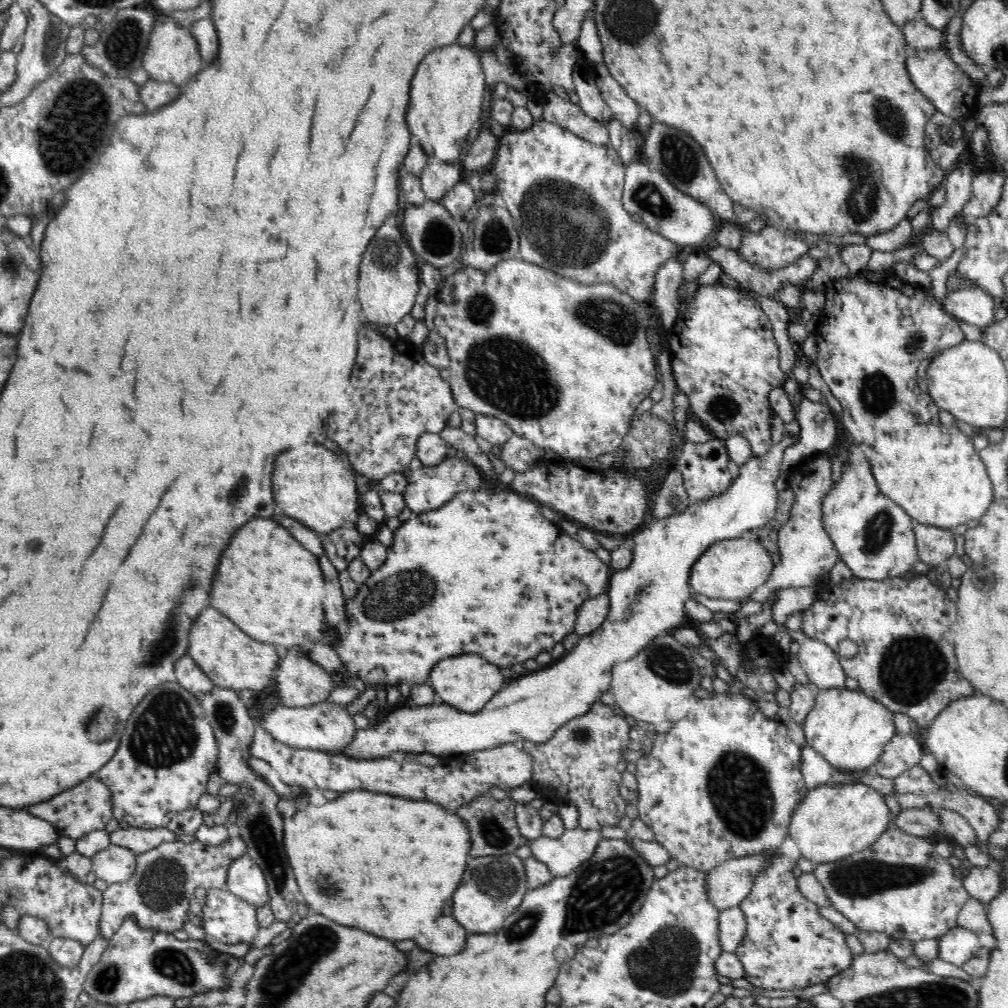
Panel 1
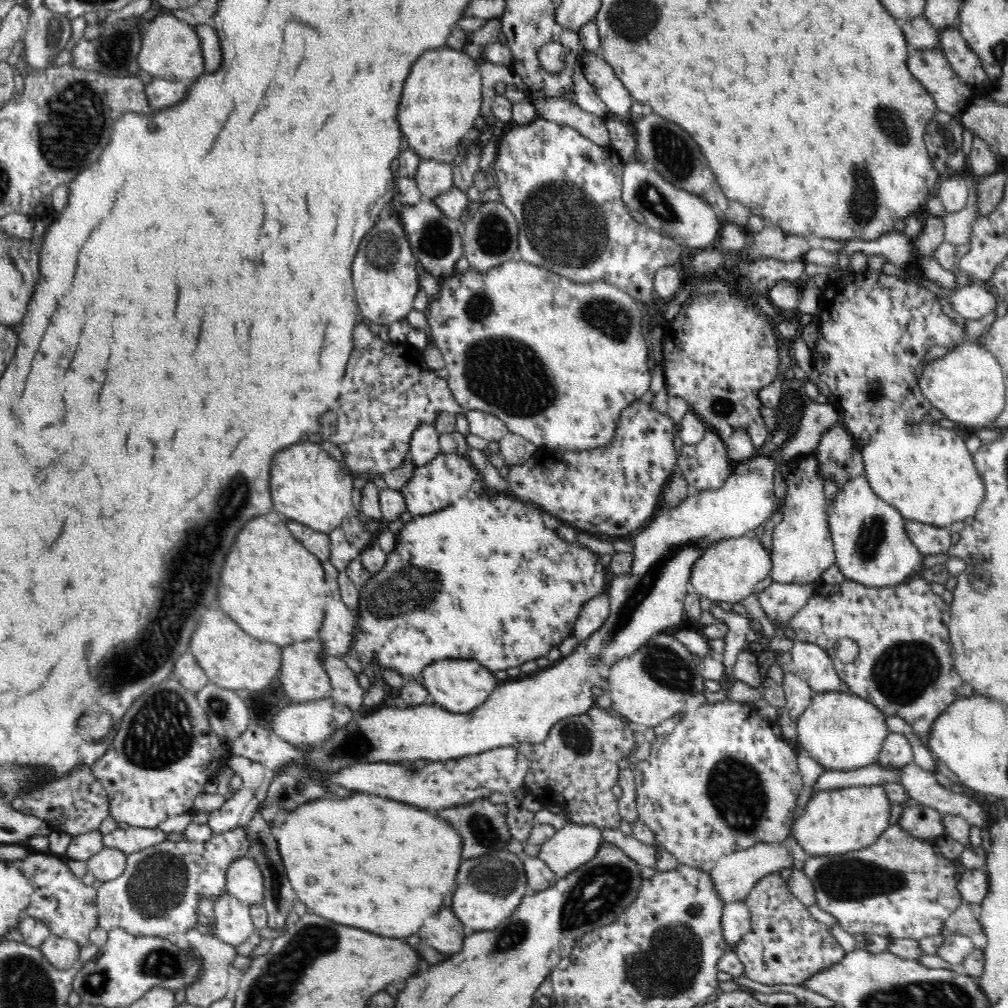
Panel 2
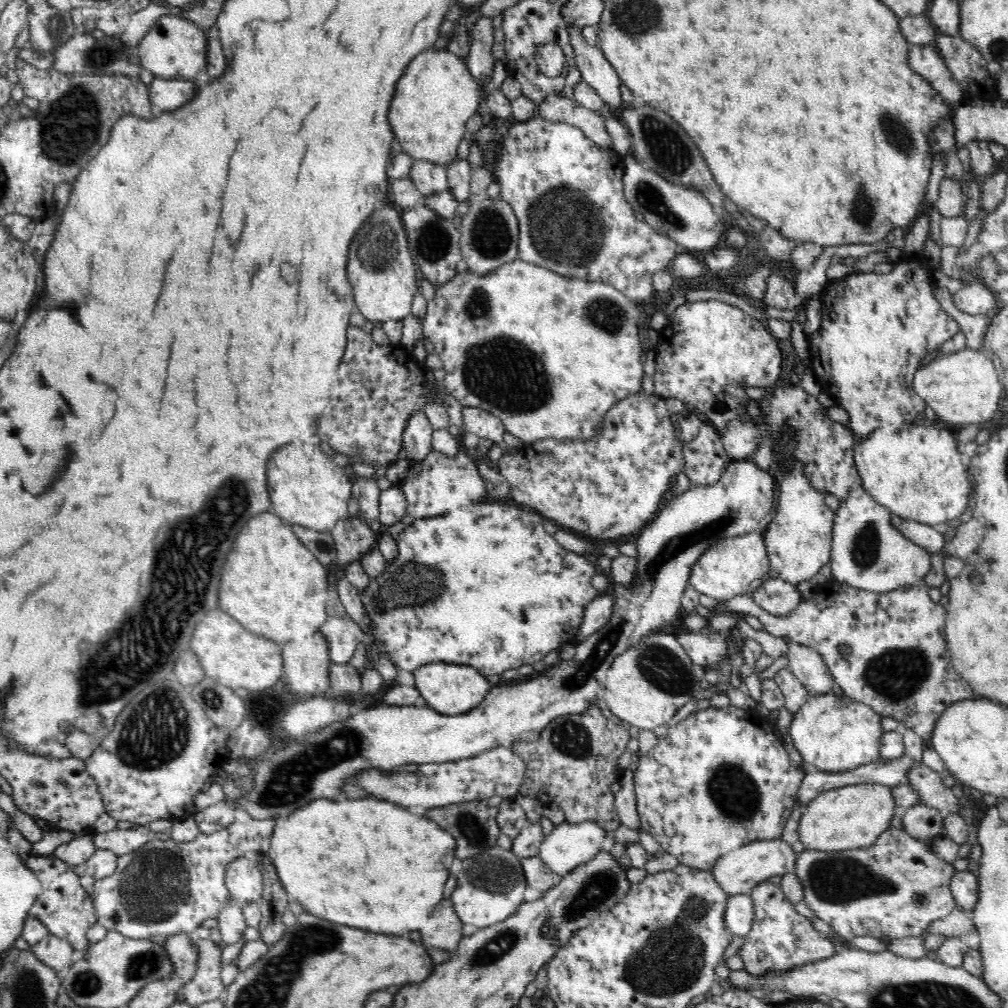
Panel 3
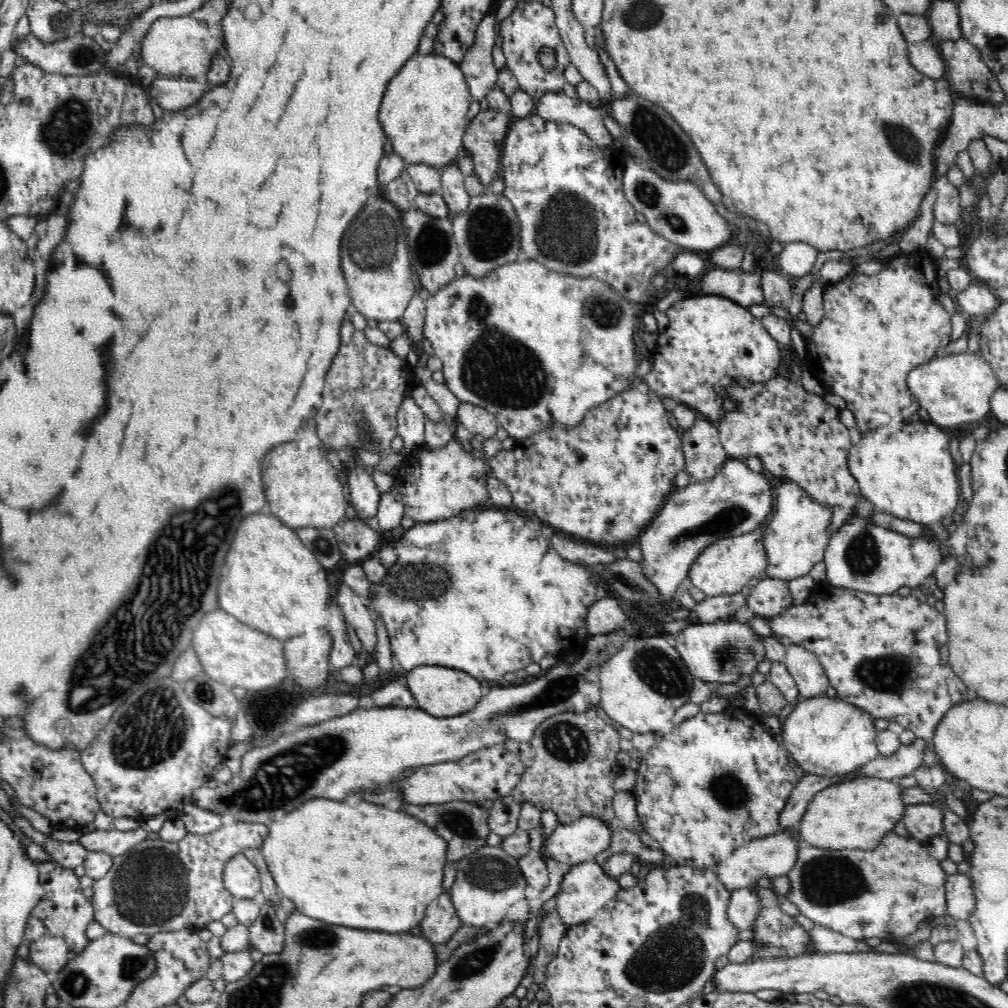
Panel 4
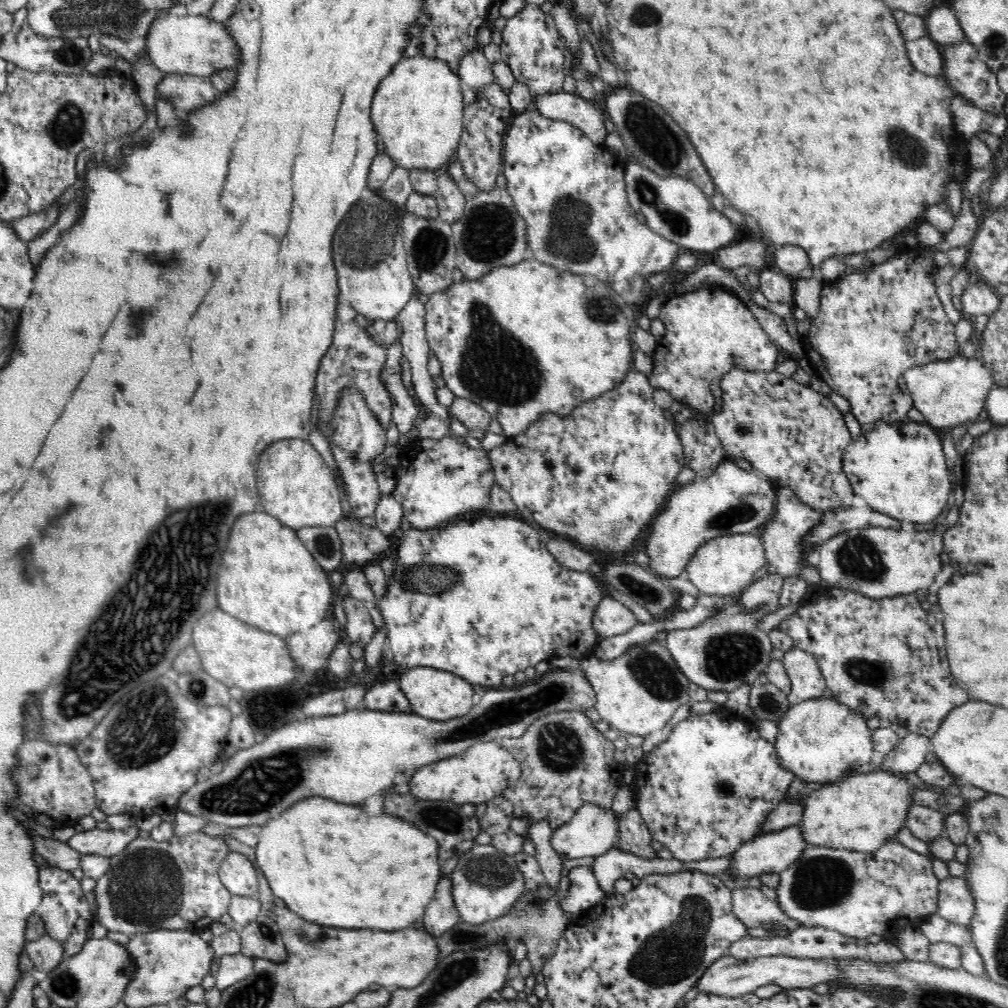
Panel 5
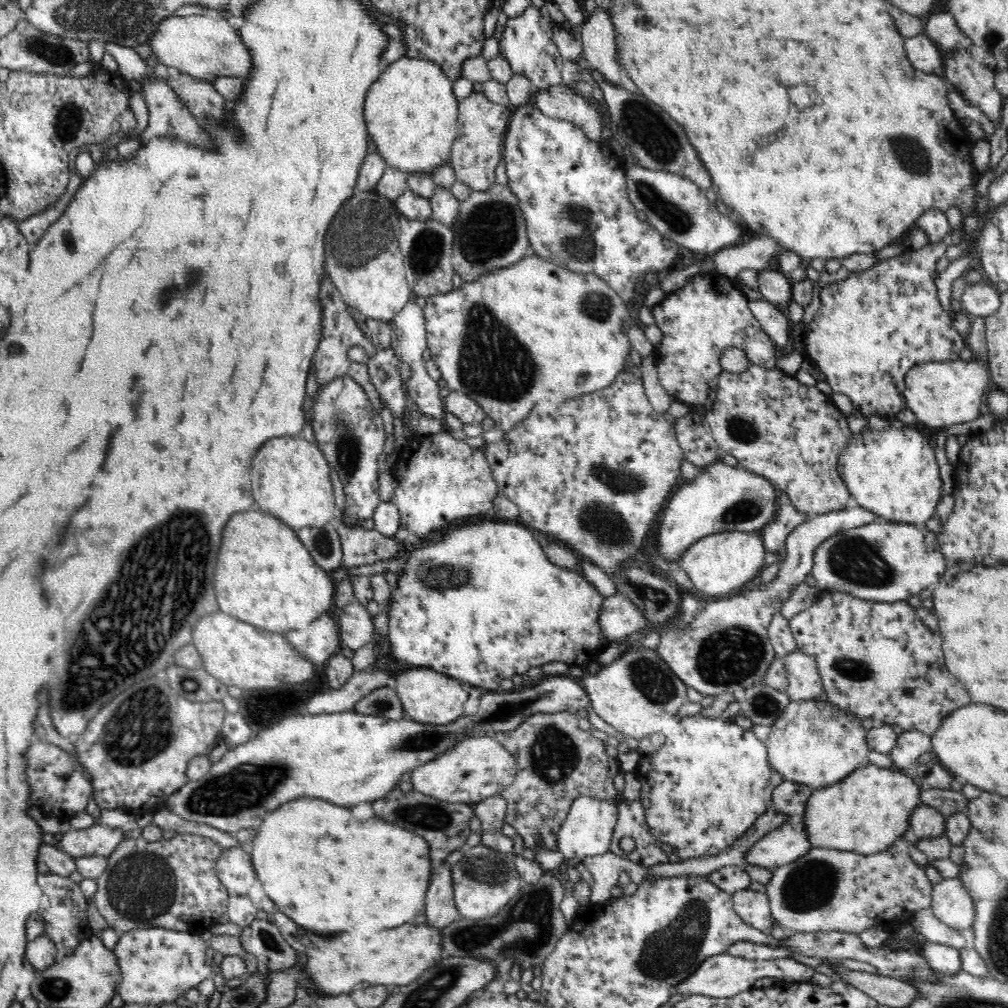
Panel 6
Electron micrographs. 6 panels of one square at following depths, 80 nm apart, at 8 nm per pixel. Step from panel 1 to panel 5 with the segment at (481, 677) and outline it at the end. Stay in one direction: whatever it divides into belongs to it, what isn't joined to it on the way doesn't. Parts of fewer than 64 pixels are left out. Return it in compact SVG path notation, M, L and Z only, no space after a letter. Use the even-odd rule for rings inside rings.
M415 667L400 676L398 683L401 692L408 698L412 714L437 721L447 721L466 715L466 710L471 710L474 702L474 688L460 676L451 674L442 669Z

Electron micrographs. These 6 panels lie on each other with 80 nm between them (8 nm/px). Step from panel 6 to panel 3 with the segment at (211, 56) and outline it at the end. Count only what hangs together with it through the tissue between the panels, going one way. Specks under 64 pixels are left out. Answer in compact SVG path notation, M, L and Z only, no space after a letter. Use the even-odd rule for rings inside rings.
M159 16L136 46L136 60L144 70L150 70L162 79L194 80L198 74L207 72L206 31L182 16Z

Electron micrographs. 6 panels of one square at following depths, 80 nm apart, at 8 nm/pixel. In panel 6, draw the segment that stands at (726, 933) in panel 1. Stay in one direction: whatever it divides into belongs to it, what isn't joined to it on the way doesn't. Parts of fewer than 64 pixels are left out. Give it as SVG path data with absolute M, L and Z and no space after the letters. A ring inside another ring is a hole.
M751 880L750 886L731 894L734 910L738 916L752 928L767 931L776 927L776 921L770 913L770 901L766 895L766 886Z

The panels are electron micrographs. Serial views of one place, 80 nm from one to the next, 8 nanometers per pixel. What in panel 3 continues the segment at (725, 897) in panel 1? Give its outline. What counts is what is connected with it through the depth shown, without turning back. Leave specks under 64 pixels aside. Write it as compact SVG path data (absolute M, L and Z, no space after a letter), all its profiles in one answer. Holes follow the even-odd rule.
M781 838L776 840L758 839L721 856L713 866L714 875L720 888L730 897L736 894L749 894L763 880L771 876L784 875L793 872L796 867L796 853L792 847Z

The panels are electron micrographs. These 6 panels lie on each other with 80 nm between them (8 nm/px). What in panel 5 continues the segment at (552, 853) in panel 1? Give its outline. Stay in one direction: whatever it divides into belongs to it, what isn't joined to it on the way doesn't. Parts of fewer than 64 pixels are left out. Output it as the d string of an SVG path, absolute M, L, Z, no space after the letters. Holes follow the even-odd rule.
M591 803L584 804L576 815L566 824L555 828L551 832L551 845L563 860L576 860L586 856L600 856L614 848L617 839L618 818L610 808L608 811Z

